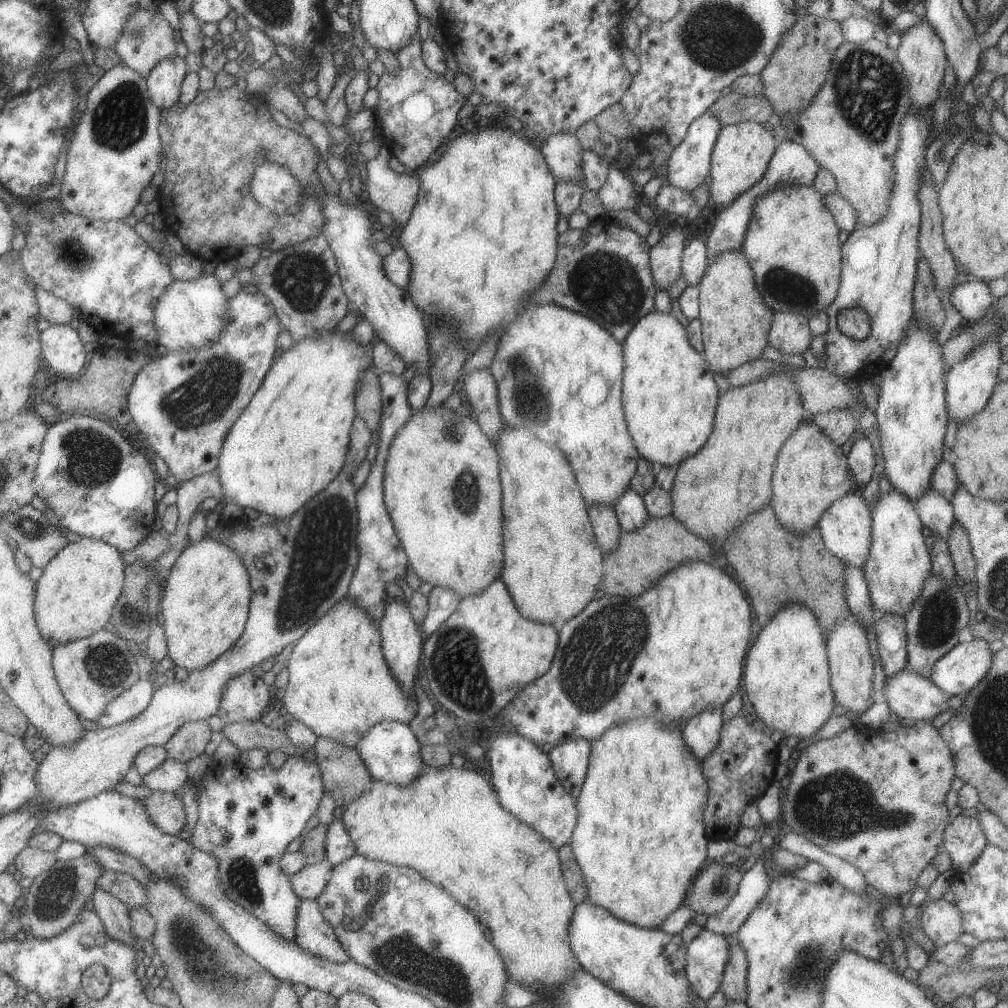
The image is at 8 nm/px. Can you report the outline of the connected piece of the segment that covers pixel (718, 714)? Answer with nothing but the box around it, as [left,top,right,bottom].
[682,709,723,762]

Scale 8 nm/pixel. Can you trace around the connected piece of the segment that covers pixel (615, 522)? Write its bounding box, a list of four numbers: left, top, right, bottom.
[587,504,621,552]

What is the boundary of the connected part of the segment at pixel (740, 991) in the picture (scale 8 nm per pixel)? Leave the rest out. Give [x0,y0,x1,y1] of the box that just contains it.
[720,938,748,1002]

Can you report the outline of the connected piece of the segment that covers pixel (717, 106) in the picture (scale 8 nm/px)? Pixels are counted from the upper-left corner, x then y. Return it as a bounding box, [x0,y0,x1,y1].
[709,91,775,125]

